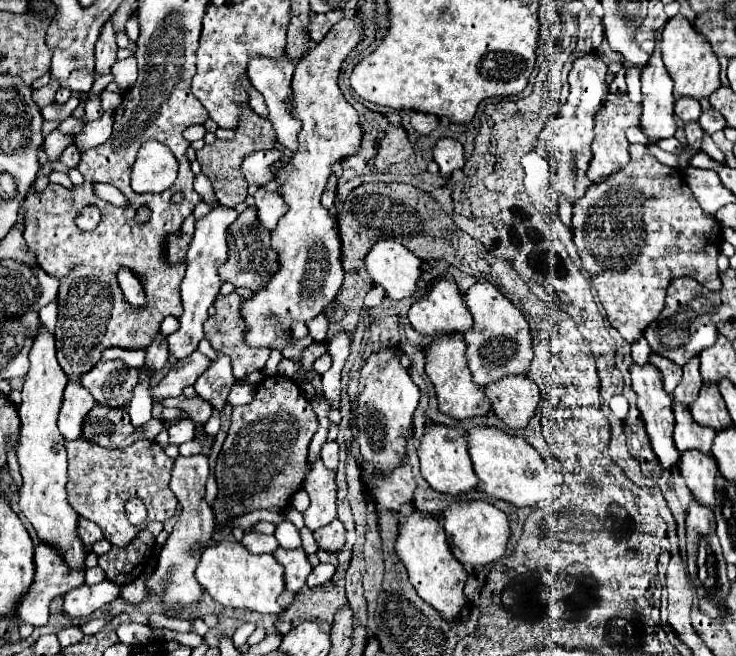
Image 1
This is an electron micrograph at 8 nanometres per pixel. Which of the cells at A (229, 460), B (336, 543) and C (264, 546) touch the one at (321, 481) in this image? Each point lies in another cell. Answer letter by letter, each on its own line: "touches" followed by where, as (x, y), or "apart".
A: touches (307, 476)
B: touches (325, 525)
C: apart

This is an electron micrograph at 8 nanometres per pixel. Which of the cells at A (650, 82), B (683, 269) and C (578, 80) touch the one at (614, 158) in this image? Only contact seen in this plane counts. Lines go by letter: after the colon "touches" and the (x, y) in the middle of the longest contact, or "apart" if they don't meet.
A: touches (640, 114)
B: touches (619, 169)
C: touches (592, 138)

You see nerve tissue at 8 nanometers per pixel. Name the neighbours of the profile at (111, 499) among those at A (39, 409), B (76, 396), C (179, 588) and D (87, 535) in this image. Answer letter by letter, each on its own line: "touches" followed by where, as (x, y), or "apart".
A: touches (67, 481)
B: touches (73, 440)
C: touches (169, 483)
D: touches (93, 522)

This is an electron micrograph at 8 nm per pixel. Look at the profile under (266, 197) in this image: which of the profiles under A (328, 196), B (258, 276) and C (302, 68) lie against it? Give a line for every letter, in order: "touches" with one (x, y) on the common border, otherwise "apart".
A: apart
B: touches (259, 221)
C: touches (284, 210)

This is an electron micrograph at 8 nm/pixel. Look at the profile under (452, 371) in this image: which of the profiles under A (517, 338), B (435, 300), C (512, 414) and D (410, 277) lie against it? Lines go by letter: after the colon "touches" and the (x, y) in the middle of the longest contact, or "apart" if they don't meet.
A: touches (468, 366)
B: touches (449, 332)
C: touches (489, 398)
D: apart

